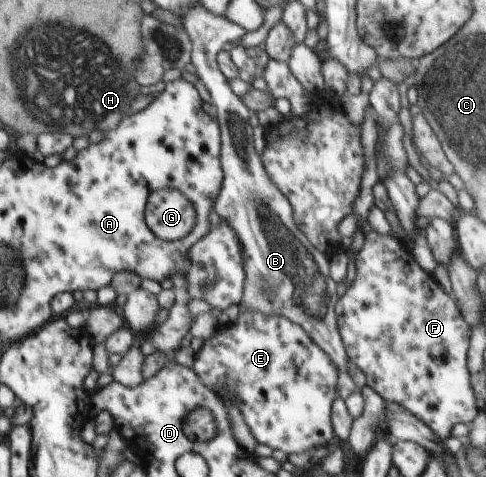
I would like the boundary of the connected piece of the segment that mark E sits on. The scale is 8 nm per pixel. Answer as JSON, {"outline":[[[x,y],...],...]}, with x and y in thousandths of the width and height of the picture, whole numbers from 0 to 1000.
{"outline":[[[494,656],[486,675],[455,683],[440,704],[418,717],[416,730],[403,742],[395,776],[412,790],[424,811],[444,816],[465,811],[484,834],[496,866],[502,870],[504,887],[519,904],[521,916],[535,931],[547,931],[556,939],[580,943],[588,952],[609,952],[615,948],[638,948],[689,925],[691,914],[681,887],[683,845],[693,836],[693,797],[698,780],[693,767],[677,753],[677,746],[652,725],[636,706],[636,700],[615,681],[593,671],[588,665],[570,665],[568,660],[541,660],[539,656]]]}

